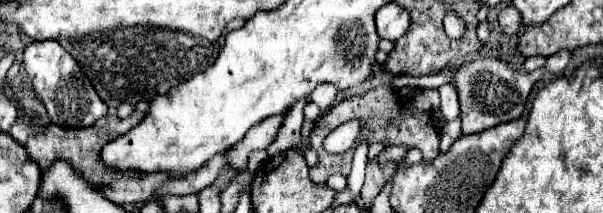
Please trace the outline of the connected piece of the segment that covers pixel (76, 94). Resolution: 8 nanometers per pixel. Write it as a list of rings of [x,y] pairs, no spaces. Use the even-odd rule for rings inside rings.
[[[44,40],[44,42],[32,42],[26,46],[22,56],[24,70],[42,100],[48,118],[62,126],[62,128],[86,128],[92,126],[98,118],[106,116],[108,106],[100,100],[90,80],[82,74],[76,60],[56,42],[56,40]]]

